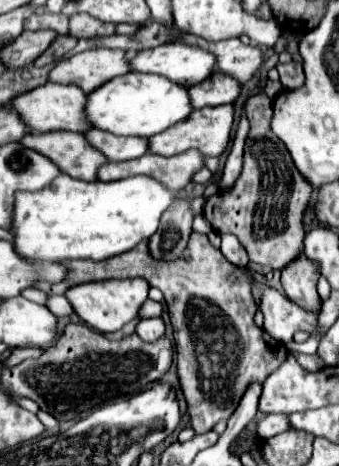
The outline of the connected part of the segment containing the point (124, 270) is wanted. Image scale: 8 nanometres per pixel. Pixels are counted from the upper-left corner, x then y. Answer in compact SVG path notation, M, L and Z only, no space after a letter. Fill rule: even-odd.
M192 233L188 247L184 255L172 263L166 261L154 261L148 253L148 243L142 241L134 251L104 259L104 261L66 261L64 263L70 269L70 275L56 285L50 283L40 283L38 289L58 295L66 293L70 287L88 283L88 281L106 281L106 279L130 279L130 277L142 277L146 279L152 287L158 287L164 293L164 299L168 303L168 313L170 313L170 323L174 329L174 339L176 339L176 353L178 353L178 375L182 383L182 393L188 405L192 429L196 435L208 433L220 419L228 419L242 393L246 391L250 381L264 381L278 365L286 359L286 347L278 341L274 341L264 329L254 325L254 313L256 313L256 303L252 297L252 285L248 281L248 267L236 267L226 261L226 257L214 249L208 241L206 235Z

